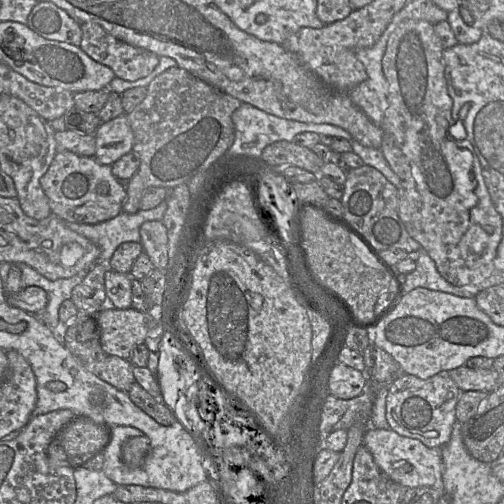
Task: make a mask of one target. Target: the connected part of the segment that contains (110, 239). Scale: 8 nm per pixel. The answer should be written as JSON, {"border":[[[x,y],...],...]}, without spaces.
{"border":[[[167,201],[150,210],[134,214],[121,212],[116,217],[98,224],[65,222],[67,227],[86,237],[100,249],[97,263],[109,262],[117,247],[124,242],[141,242],[140,227],[147,221],[162,221]]]}

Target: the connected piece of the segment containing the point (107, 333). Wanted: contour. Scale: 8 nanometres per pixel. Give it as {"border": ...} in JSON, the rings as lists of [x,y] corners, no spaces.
{"border":[[[105,306],[99,314],[102,349],[107,355],[127,360],[137,345],[145,343],[149,330],[158,324],[151,314],[134,308]]]}

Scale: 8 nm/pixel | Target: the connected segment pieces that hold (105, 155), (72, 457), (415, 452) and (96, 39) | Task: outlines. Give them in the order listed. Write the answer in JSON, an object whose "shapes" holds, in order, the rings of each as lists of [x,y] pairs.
{"shapes":[[[[126,114],[101,123],[94,136],[96,139],[94,158],[101,164],[110,166],[132,151],[134,135]]],[[[75,417],[56,437],[72,468],[83,466],[100,452],[107,440],[106,433],[93,422]]],[[[367,427],[363,445],[370,451],[376,465],[392,481],[405,488],[440,486],[444,464],[440,449],[429,448],[417,439],[401,436],[392,429]]],[[[85,22],[80,25],[82,39],[79,47],[93,60],[109,67],[116,77],[126,81],[136,81],[148,76],[158,65],[157,54],[132,46],[118,40],[109,34],[102,26],[94,22]]]]}

